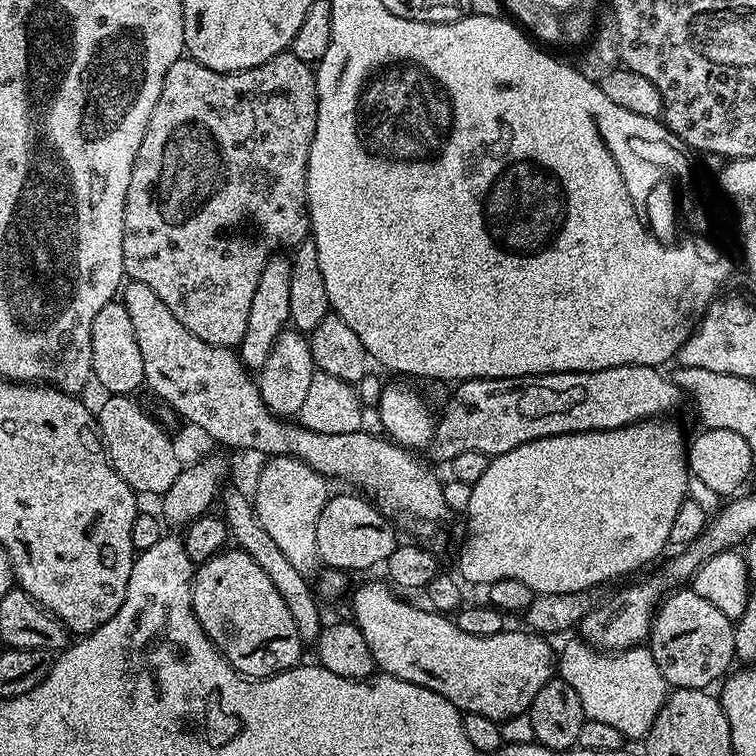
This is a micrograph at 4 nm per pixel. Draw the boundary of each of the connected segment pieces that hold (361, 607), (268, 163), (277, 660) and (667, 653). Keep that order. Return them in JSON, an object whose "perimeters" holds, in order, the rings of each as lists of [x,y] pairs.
{"perimeters":[[[[387,583],[384,584],[362,587],[352,598],[351,616],[362,630],[362,638],[366,638],[366,646],[370,646],[370,654],[374,654],[374,662],[383,675],[426,686],[426,690],[442,694],[442,698],[449,700],[461,713],[486,714],[486,718],[497,722],[512,720],[515,716],[523,717],[534,702],[534,694],[538,694],[538,690],[542,690],[542,686],[553,679],[554,648],[552,652],[548,645],[551,643],[545,637],[531,630],[505,630],[490,634],[490,638],[478,638],[474,634],[466,634],[466,630],[458,630],[458,626],[447,615],[433,612],[427,606],[419,608],[416,604],[407,604],[403,595],[397,594]]],[[[285,50],[278,53],[274,58],[270,58],[262,66],[254,66],[253,68],[247,68],[241,72],[219,72],[218,70],[210,70],[191,58],[176,60],[174,66],[170,66],[170,70],[166,70],[166,82],[162,86],[162,94],[158,94],[158,103],[154,105],[154,114],[150,114],[150,122],[146,126],[146,134],[142,138],[142,146],[138,146],[138,154],[134,158],[134,170],[130,170],[130,186],[126,190],[126,206],[124,207],[124,237],[122,238],[124,274],[128,280],[137,280],[146,286],[150,286],[150,290],[154,290],[154,294],[158,294],[158,298],[162,298],[162,302],[166,302],[166,306],[170,306],[170,314],[174,314],[174,318],[178,318],[178,322],[182,322],[182,326],[186,326],[186,330],[190,330],[190,334],[198,334],[198,338],[202,338],[202,342],[210,342],[214,346],[222,346],[223,348],[231,349],[235,349],[242,342],[242,338],[246,334],[246,318],[250,318],[250,302],[254,299],[254,289],[258,286],[258,278],[262,275],[262,266],[266,266],[266,262],[271,260],[274,254],[279,253],[281,249],[283,249],[280,247],[287,242],[288,227],[292,224],[291,218],[288,217],[288,207],[291,206],[292,199],[294,199],[295,196],[303,197],[306,192],[308,155],[310,154],[310,146],[314,138],[314,130],[316,129],[317,114],[316,73],[313,65],[302,62],[302,58],[294,58],[294,54],[291,50]]],[[[225,550],[199,565],[192,577],[192,609],[216,649],[242,676],[277,676],[301,663],[298,626],[286,610],[282,594],[274,590],[274,582],[266,578],[250,554]]],[[[692,587],[677,588],[680,588],[677,592],[669,591],[661,599],[646,644],[665,685],[672,684],[668,686],[673,689],[708,690],[713,687],[711,684],[716,679],[719,681],[733,667],[736,660],[734,622],[726,614],[722,614],[718,606],[710,606],[710,602],[706,602],[706,598],[702,598],[702,594],[698,594]]]]}

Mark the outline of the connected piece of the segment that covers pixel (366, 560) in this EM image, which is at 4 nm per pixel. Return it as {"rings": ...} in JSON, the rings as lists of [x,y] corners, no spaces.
{"rings":[[[329,495],[328,501],[318,514],[318,554],[319,563],[329,568],[339,568],[345,574],[360,572],[363,568],[383,565],[398,545],[397,529],[387,516],[380,513],[375,504],[363,495]]]}

